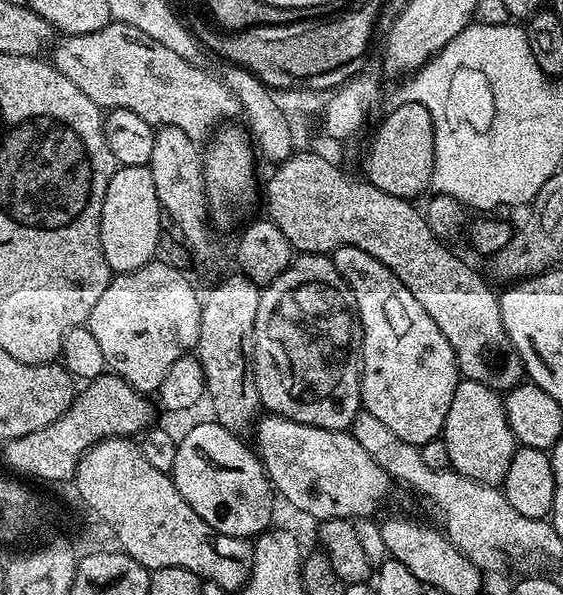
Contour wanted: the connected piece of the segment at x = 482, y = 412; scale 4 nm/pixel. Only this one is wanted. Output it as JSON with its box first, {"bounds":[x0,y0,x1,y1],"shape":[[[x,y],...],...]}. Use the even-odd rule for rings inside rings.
{"bounds":[442,379,518,486],"shape":[[[463,379],[456,385],[454,399],[450,399],[442,436],[450,450],[452,468],[484,485],[499,486],[503,482],[506,471],[510,471],[510,459],[518,448],[514,431],[510,431],[506,419],[501,394],[490,387],[482,387],[482,383]]]}

